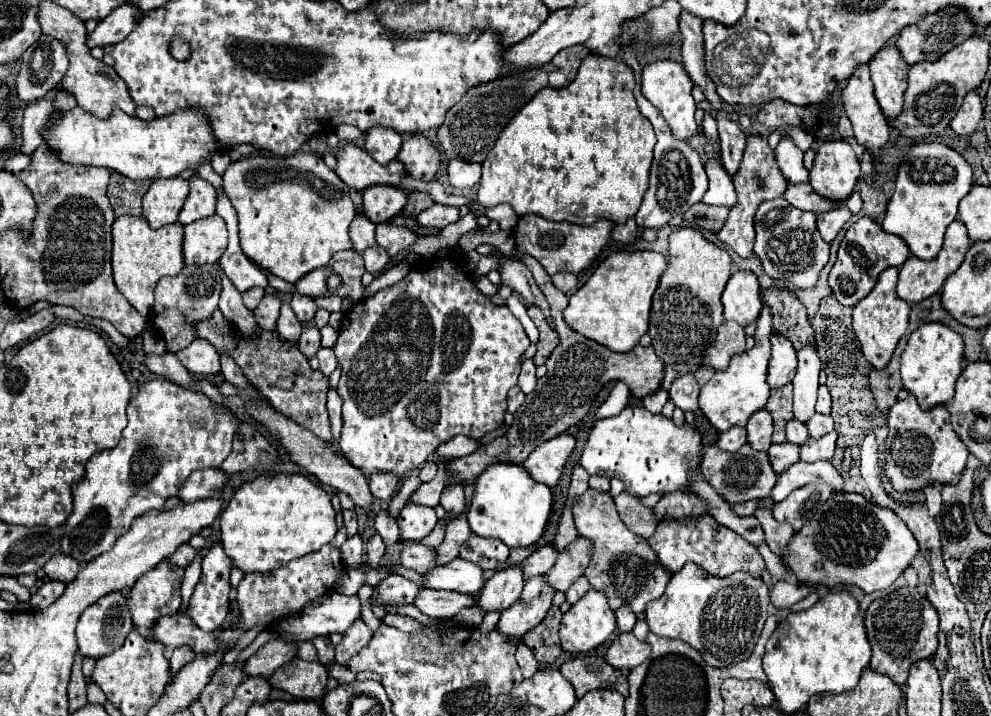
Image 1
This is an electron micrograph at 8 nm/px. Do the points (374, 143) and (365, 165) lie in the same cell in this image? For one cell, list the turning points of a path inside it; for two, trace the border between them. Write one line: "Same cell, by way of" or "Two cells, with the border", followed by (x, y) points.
Two cells, with the border (364, 148), (373, 160), (376, 160), (383, 166), (388, 166), (393, 160), (397, 159)

